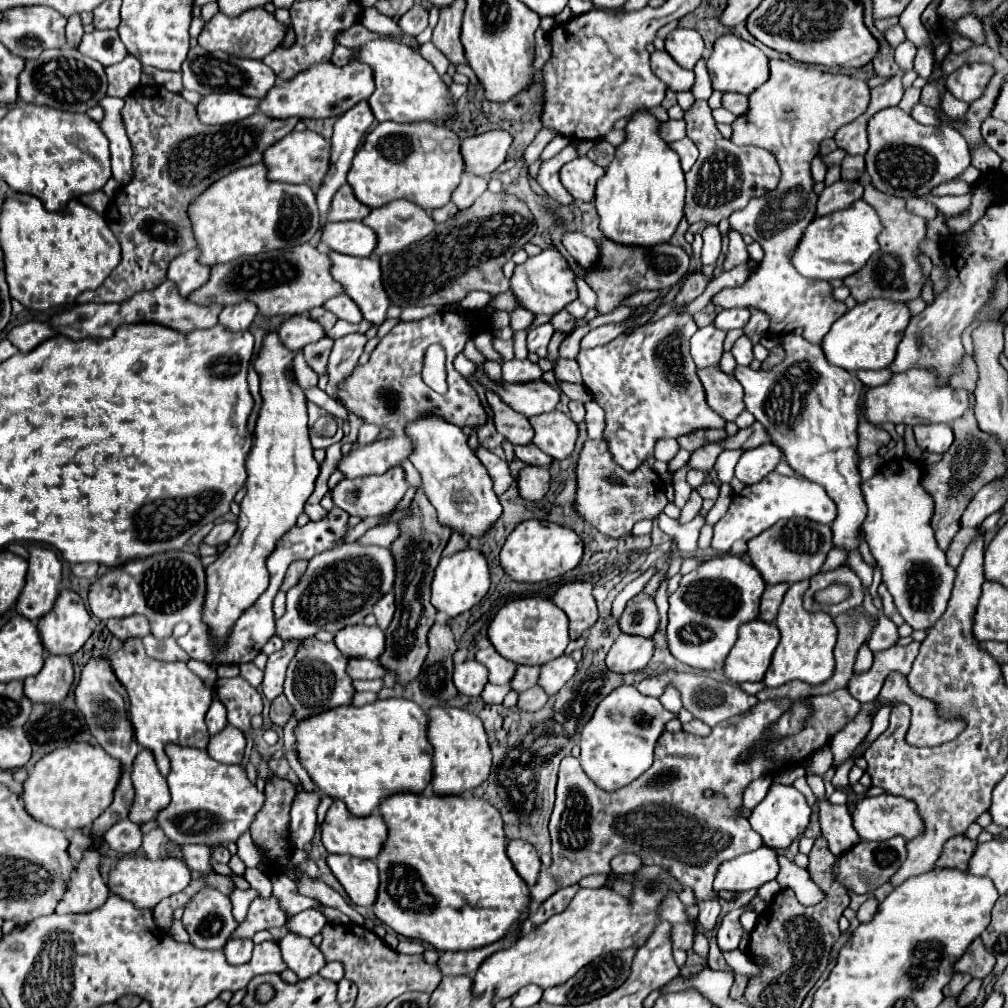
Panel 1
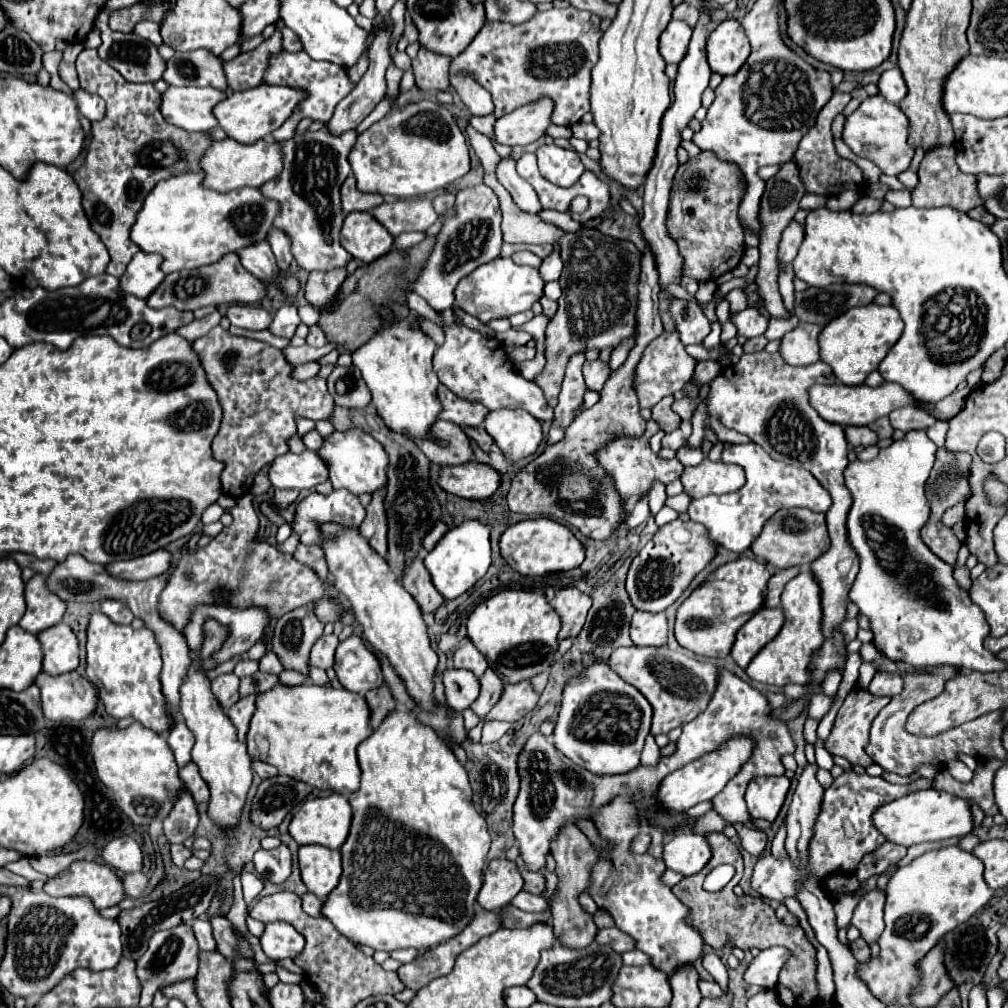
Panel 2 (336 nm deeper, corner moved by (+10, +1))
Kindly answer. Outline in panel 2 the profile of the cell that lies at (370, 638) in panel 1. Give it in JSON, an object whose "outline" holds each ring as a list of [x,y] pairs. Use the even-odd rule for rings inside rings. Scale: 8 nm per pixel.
{"outline":[[[354,635],[338,645],[334,671],[342,687],[354,693],[366,693],[384,683],[380,661],[366,649],[362,639]]]}

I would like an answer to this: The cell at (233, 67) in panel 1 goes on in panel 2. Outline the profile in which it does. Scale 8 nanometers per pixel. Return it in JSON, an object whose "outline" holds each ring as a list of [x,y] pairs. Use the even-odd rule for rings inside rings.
{"outline":[[[206,49],[176,53],[166,61],[166,71],[162,79],[168,85],[194,85],[194,87],[214,87],[226,91],[226,77],[222,77],[222,61]]]}

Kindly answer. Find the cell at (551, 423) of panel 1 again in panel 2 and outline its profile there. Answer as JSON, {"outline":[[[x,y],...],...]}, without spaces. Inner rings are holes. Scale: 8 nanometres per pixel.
{"outline":[[[522,409],[490,411],[484,419],[484,429],[510,463],[534,455],[544,441],[540,421]]]}

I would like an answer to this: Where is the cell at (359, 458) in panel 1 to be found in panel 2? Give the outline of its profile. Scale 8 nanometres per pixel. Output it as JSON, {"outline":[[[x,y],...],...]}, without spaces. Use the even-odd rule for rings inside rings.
{"outline":[[[304,451],[300,455],[284,453],[270,463],[268,479],[274,485],[274,489],[298,489],[298,491],[302,491],[302,489],[314,489],[318,483],[324,483],[328,479],[328,469],[314,451]]]}

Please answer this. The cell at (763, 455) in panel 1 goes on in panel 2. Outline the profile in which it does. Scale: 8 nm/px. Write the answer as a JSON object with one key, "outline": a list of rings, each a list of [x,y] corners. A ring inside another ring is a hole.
{"outline":[[[708,457],[698,467],[686,467],[682,477],[684,493],[692,499],[700,499],[706,495],[724,495],[738,491],[744,483],[744,469],[740,465],[714,463]]]}

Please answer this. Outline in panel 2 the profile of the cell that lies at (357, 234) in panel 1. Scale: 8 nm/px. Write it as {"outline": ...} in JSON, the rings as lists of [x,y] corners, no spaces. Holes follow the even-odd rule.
{"outline":[[[350,213],[342,225],[342,245],[354,259],[372,263],[392,249],[392,235],[372,213]]]}

